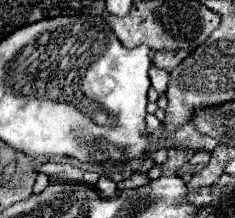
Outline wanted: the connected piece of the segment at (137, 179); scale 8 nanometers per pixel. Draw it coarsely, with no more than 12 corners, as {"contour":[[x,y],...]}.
{"contour":[[136,172],[118,188],[138,188],[148,184],[146,172]]}

